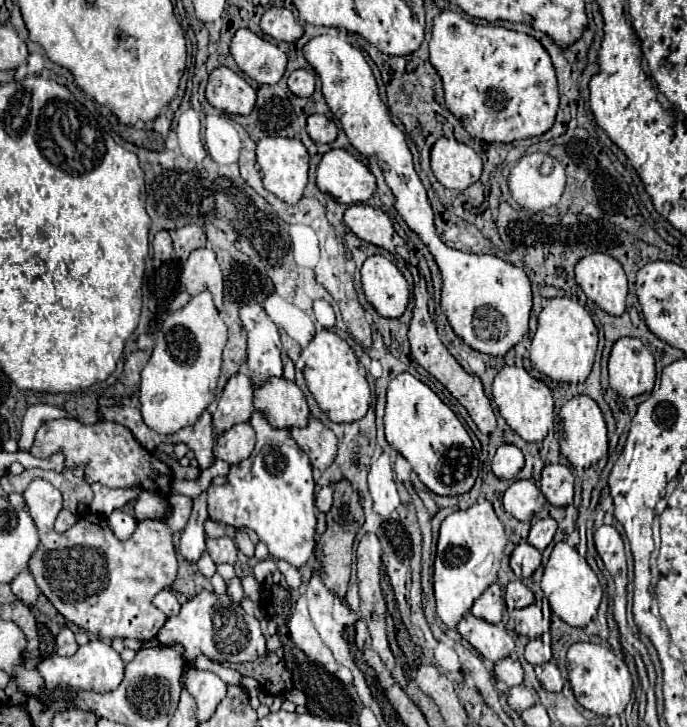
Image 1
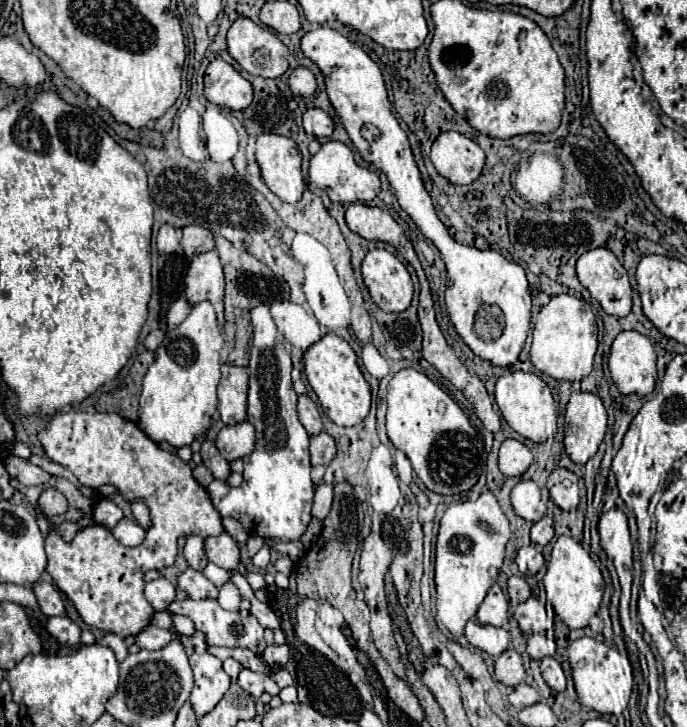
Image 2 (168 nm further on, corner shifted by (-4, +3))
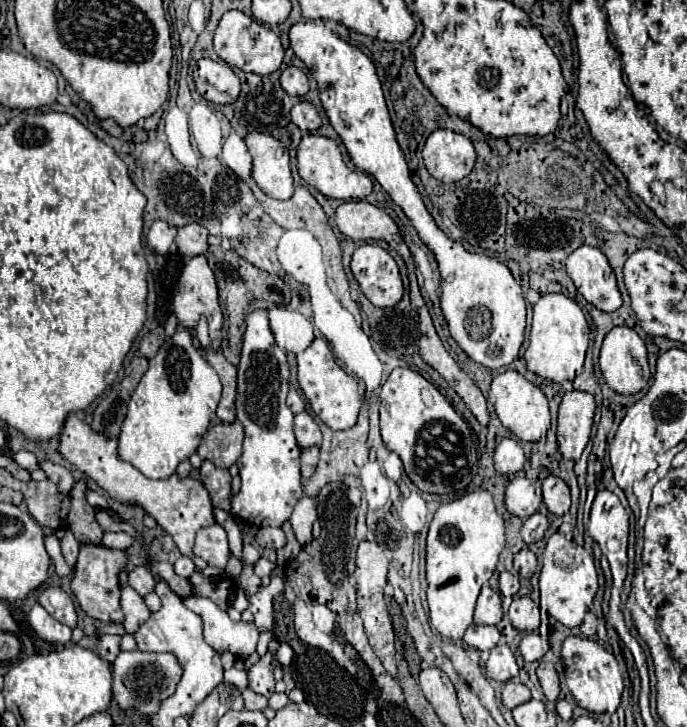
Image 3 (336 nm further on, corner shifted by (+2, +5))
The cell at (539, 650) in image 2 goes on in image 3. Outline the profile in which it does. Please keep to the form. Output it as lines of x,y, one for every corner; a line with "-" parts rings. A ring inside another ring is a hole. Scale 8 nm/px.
526,633
520,641
520,655
524,657
524,661
540,661
544,657
544,647
542,647
542,639
538,633

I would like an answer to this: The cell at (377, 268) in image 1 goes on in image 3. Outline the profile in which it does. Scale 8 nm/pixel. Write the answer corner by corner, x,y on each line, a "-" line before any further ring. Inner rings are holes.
360,245
352,255
350,269
372,305
394,307
402,299
404,285
398,265
380,245

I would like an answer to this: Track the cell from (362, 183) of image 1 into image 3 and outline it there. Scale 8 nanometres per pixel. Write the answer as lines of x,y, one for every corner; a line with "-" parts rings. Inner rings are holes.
316,133
306,135
300,141
300,147
298,147
298,173
310,187
318,189
328,199
340,199
340,201
366,199
372,193
370,175
350,169
342,159
338,143
334,139
328,139
328,137
316,135

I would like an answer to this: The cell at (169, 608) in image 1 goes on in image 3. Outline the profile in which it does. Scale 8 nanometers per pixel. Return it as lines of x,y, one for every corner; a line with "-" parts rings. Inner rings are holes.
136,567
128,579
128,585
134,587
138,591
138,595
142,595
142,597
154,591
154,583
156,583
156,579
148,567

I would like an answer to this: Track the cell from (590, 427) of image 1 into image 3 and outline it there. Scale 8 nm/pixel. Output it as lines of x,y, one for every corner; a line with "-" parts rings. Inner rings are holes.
570,391
558,411
558,451
564,459
578,461
590,441
596,403
590,393

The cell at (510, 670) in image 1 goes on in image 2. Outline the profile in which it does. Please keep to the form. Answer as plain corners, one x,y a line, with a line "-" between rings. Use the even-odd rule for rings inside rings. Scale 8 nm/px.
506,649
498,659
496,659
496,679
504,685
518,685
524,681
524,667
522,659
514,649

